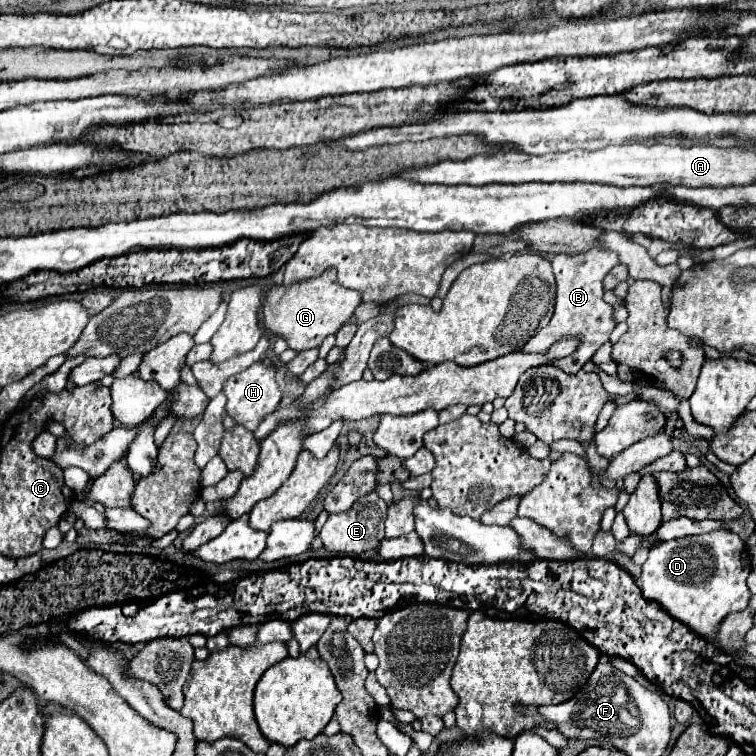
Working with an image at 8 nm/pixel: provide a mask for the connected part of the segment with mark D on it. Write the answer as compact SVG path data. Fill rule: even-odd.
M718 528L700 536L684 536L656 544L642 564L638 584L646 600L658 602L672 618L686 624L698 636L714 638L726 614L748 606L752 594L746 578L750 570L748 550L742 538L728 528Z

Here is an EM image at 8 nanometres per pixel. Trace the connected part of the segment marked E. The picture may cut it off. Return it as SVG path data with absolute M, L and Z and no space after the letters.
M366 494L354 502L354 506L346 512L330 514L326 524L320 530L320 540L324 542L324 548L332 552L334 556L362 556L364 552L372 552L380 546L384 538L384 520L386 520L386 502L376 494Z

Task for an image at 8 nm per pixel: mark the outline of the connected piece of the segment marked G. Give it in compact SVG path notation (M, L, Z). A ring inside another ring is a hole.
M328 268L324 274L298 282L292 286L274 286L266 292L264 324L274 334L284 336L288 346L296 352L318 348L326 336L336 334L354 314L362 302L362 294L352 288L344 288L336 280L336 268Z

